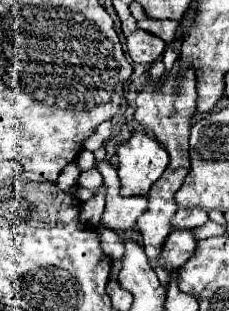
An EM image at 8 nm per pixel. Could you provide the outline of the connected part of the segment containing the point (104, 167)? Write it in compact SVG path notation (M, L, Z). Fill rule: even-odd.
M99 162L97 170L103 176L105 186L105 212L101 216L101 226L111 230L129 230L135 226L137 218L145 212L147 196L121 196L119 176L109 162Z

